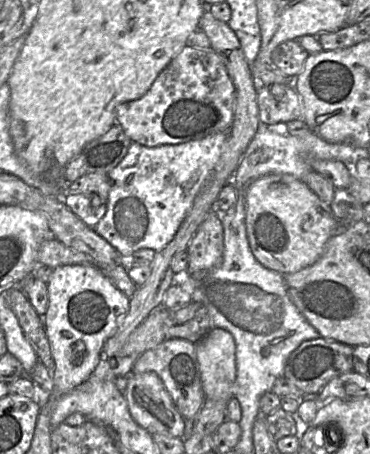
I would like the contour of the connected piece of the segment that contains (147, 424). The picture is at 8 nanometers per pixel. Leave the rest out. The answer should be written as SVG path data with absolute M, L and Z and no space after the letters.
M155 372L129 374L124 392L132 418L151 435L167 434L181 438L185 430L185 418L177 410L163 381Z

